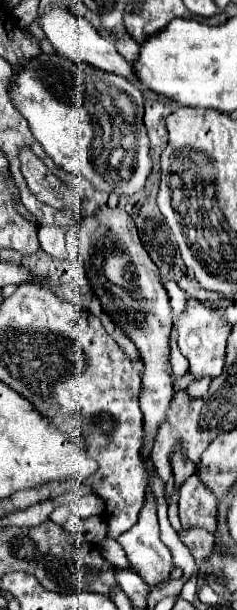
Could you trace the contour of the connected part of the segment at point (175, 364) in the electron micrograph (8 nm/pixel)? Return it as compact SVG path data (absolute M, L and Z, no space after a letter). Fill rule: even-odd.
M171 343L171 367L173 367L173 375L175 379L181 379L187 371L189 371L189 363L183 357L183 353L179 351L177 343Z

